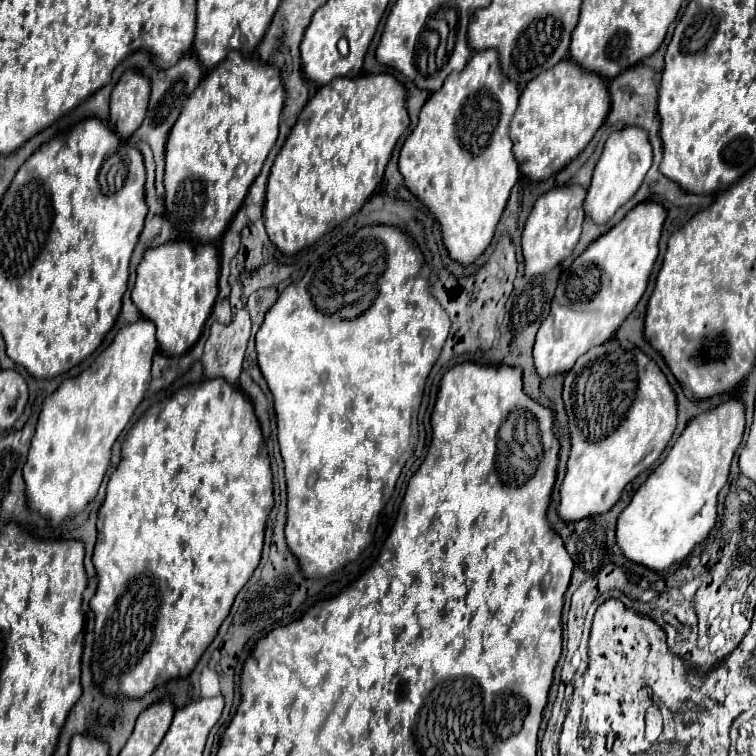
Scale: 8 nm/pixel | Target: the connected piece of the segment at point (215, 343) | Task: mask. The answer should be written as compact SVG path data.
M247 309L237 311L231 323L227 325L219 321L211 325L211 335L205 343L205 353L201 359L207 379L223 377L229 383L235 383L239 379L249 341L249 331L251 321Z

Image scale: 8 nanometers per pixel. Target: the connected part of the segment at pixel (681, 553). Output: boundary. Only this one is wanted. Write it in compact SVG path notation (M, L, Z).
M729 399L715 409L699 413L695 419L689 421L677 443L669 449L667 457L637 489L631 503L617 519L617 545L621 547L621 551L629 561L645 565L653 571L663 571L669 565L683 561L691 553L691 549L709 535L717 517L717 495L721 487L727 483L729 465L741 443L743 431L745 431L745 405L741 399Z

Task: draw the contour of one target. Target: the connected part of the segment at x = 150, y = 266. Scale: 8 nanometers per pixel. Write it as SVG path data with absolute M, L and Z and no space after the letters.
M169 241L147 249L137 265L137 279L131 299L141 315L155 323L159 349L169 357L187 353L199 339L213 309L219 279L219 251L213 243Z

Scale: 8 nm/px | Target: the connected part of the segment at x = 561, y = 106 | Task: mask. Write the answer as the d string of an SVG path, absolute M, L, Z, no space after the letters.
M563 59L547 73L535 77L535 81L529 81L509 129L513 155L523 175L531 181L543 181L569 165L603 125L611 107L609 99L607 81L597 73L585 71L573 59Z

